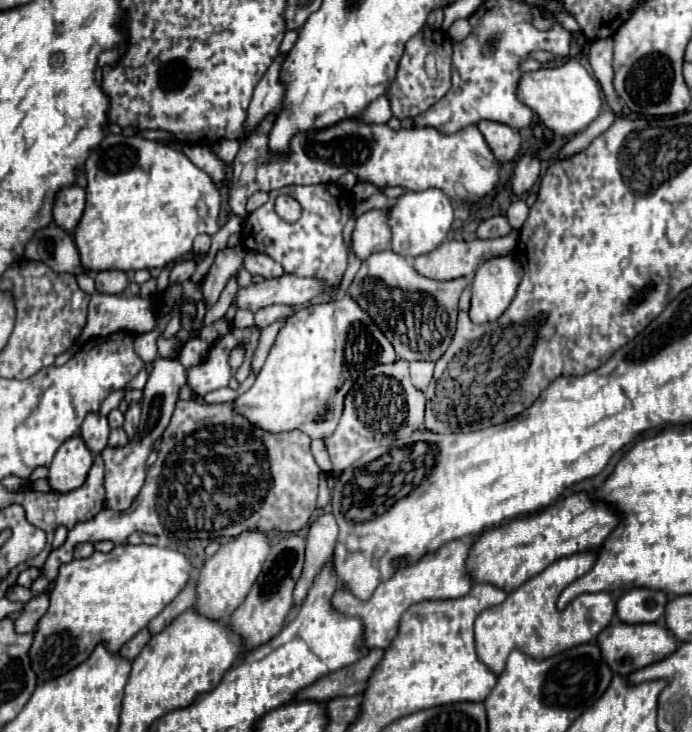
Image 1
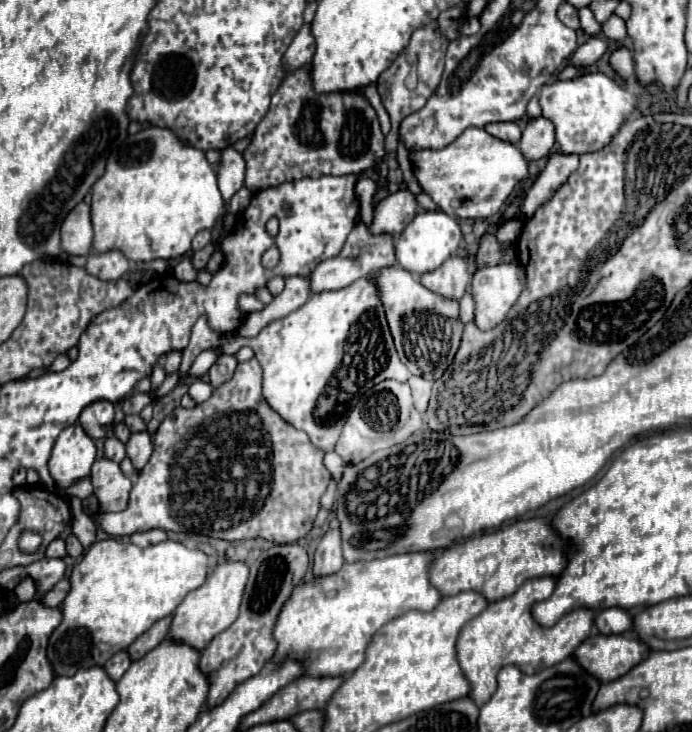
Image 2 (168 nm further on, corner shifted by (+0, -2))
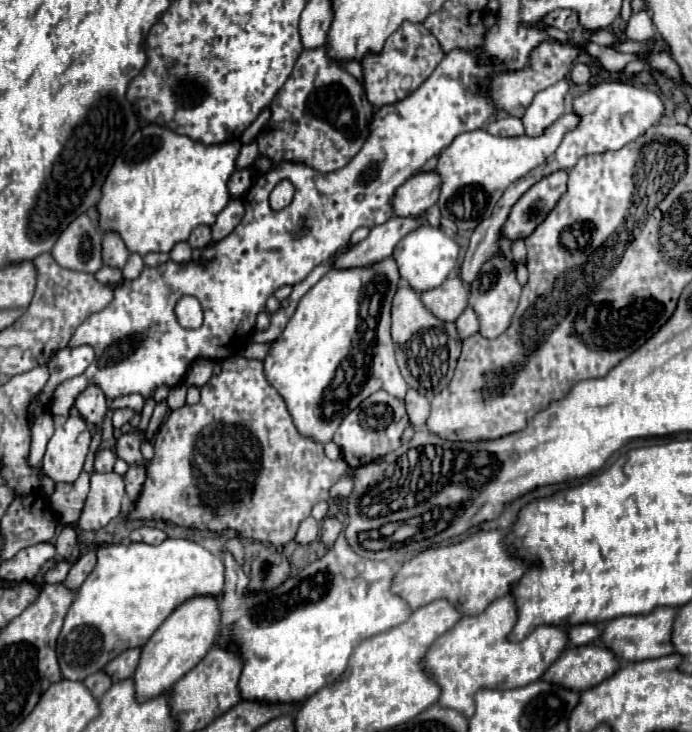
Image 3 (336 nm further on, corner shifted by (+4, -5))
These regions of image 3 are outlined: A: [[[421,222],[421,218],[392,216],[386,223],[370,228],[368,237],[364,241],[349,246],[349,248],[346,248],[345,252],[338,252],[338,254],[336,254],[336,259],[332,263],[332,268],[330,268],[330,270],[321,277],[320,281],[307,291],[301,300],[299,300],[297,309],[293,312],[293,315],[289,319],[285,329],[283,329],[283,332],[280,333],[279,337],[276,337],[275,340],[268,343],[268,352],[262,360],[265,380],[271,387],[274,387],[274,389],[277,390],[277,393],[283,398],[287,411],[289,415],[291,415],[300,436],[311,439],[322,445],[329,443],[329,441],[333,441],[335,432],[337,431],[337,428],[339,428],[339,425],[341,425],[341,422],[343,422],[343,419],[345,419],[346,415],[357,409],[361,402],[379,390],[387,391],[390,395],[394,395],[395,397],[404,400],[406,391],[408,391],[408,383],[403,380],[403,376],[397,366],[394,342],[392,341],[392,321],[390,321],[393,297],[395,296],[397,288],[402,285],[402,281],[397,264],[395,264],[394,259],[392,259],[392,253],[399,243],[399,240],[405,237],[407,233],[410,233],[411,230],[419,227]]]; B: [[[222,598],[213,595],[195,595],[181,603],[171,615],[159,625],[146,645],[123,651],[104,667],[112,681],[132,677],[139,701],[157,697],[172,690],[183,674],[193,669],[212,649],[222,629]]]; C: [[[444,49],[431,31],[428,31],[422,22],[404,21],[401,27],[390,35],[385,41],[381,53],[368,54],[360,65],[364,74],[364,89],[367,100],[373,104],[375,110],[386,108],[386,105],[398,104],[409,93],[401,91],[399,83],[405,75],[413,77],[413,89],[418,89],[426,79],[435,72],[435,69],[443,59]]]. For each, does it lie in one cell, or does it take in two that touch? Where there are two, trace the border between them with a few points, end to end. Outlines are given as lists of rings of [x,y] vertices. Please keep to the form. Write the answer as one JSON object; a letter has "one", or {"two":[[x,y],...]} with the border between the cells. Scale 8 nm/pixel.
{"A":{"two":[[391,257],[389,256],[369,267],[332,268]]},"B":{"two":[[142,646],[138,664],[132,676]]},"C":"one"}

